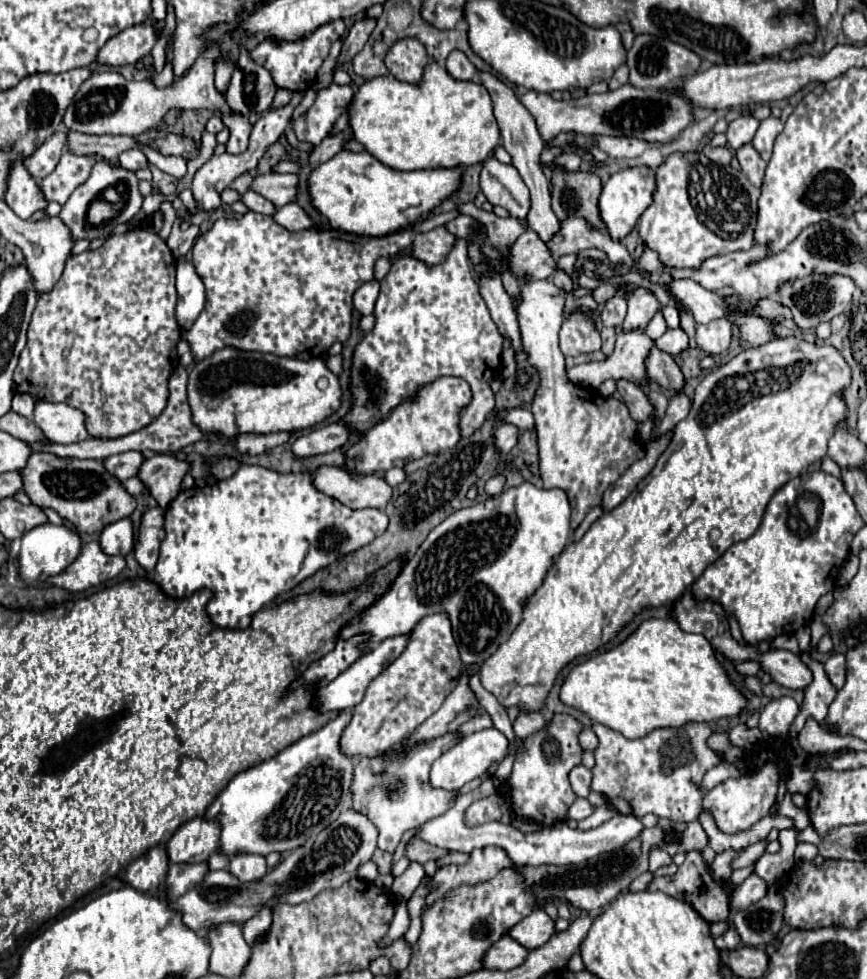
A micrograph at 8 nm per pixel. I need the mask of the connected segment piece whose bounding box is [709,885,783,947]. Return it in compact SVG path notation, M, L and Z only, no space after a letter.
M771 885L769 893L761 901L749 905L745 911L731 909L727 921L709 925L711 935L713 937L723 935L729 923L735 925L745 945L753 945L753 947L769 945L783 927L783 889Z

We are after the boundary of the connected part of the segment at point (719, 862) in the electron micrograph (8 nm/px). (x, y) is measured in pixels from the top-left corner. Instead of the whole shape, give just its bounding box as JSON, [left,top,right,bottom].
[711,849,741,881]

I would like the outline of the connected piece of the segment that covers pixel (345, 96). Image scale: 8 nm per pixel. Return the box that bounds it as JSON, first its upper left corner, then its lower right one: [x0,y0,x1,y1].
[293,83,353,145]

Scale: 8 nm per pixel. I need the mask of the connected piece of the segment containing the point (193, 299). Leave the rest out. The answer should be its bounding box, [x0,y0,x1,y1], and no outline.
[175,261,205,329]

